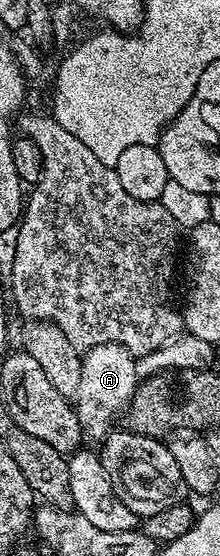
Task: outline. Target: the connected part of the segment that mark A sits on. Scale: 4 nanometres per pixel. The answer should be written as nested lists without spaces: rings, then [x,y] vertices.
[[[99,344],[87,349],[82,356],[82,383],[74,397],[78,422],[85,437],[102,442],[113,431],[116,419],[125,415],[132,403],[132,395],[138,387],[137,357],[127,352],[120,344]]]

